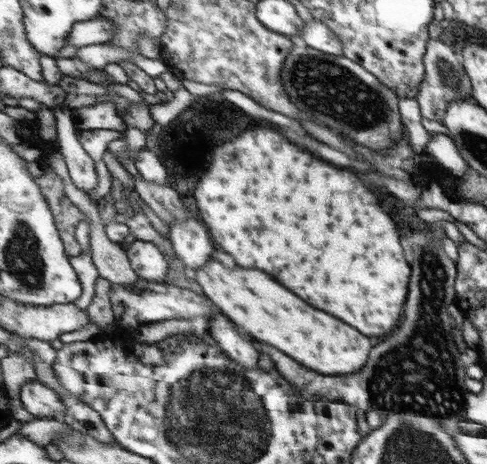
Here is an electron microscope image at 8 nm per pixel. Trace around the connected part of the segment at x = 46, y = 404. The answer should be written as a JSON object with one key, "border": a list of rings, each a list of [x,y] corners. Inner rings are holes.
{"border":[[[32,381],[22,390],[21,399],[28,410],[39,418],[63,419],[67,414],[67,404],[62,394],[46,386],[41,381]]]}

